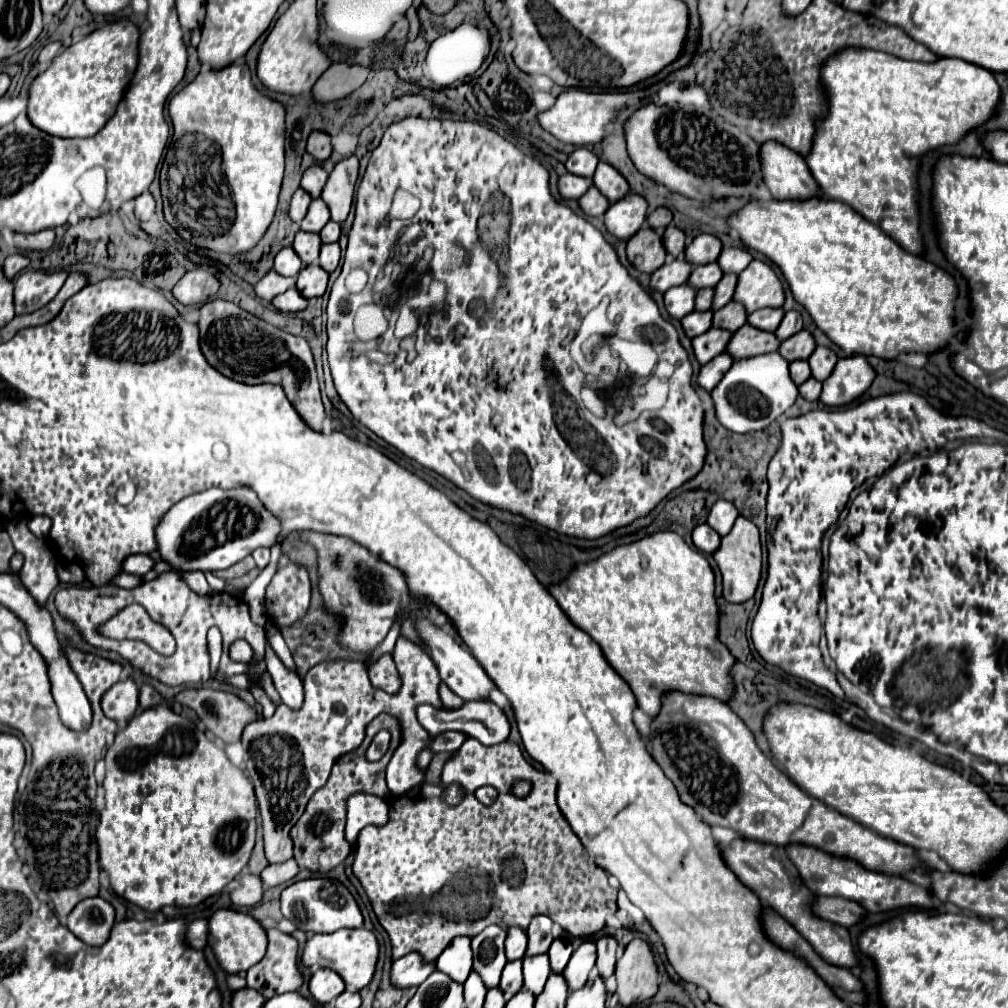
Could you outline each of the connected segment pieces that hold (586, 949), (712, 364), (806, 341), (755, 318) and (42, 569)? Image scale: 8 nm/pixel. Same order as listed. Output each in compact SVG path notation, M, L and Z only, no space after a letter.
M594 942L580 944L574 950L568 966L562 972L564 978L566 978L566 982L568 982L568 988L570 990L582 988L586 984L586 980L588 980L588 974L594 968L594 964L596 964L596 944Z
M726 352L712 358L708 364L702 366L700 374L698 374L698 384L706 390L714 390L716 384L722 380L722 376L728 372L728 368L732 366L732 356L728 356Z
M800 330L796 336L790 336L788 340L782 342L782 346L780 346L778 352L788 362L794 362L794 360L808 360L810 354L814 352L814 348L816 348L814 336L808 330Z
M764 308L764 310L756 310L748 314L748 324L766 332L774 332L778 324L782 322L782 316L784 316L782 308Z
M18 516L10 520L6 530L14 542L14 548L22 552L26 560L20 570L20 578L28 588L28 592L36 596L36 602L44 606L50 592L60 584L58 572L56 572L56 566L58 566L56 556L50 552L50 548L42 538L36 538L28 530L26 516Z

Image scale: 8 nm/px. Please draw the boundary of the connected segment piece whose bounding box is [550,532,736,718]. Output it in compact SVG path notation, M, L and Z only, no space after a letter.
M656 532L652 536L642 538L640 542L628 544L628 546L618 546L612 552L600 556L594 562L588 562L584 566L578 566L568 580L556 584L550 588L552 596L556 598L556 602L560 604L560 608L570 616L570 620L584 630L594 642L600 644L606 660L610 662L610 666L628 682L628 686L632 688L632 692L636 694L638 706L652 718L656 716L656 712L660 710L660 700L664 696L664 692L684 692L684 694L698 694L698 696L712 696L718 698L720 702L728 702L732 698L732 664L736 662L736 658L730 654L730 650L718 640L718 604L716 604L716 596L714 596L714 572L708 564L708 560L700 554L694 552L676 532Z

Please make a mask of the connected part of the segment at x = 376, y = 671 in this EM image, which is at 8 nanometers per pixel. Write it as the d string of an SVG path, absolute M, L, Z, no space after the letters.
M384 654L376 660L372 660L368 664L368 674L376 688L380 688L388 694L396 694L400 690L400 674L396 670L392 654Z

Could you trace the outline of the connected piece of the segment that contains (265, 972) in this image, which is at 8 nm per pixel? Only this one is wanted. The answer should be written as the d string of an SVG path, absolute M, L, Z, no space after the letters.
M268 930L266 956L248 970L248 988L258 990L264 998L284 992L298 992L304 972L298 960L298 942L294 936Z

